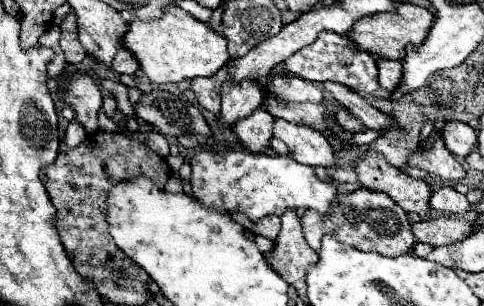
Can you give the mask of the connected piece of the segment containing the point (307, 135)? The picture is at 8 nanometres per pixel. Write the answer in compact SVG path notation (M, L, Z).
M276 119L274 137L284 141L290 149L290 157L302 165L336 167L334 147L328 143L324 135L320 135L318 131L312 131L310 127Z

